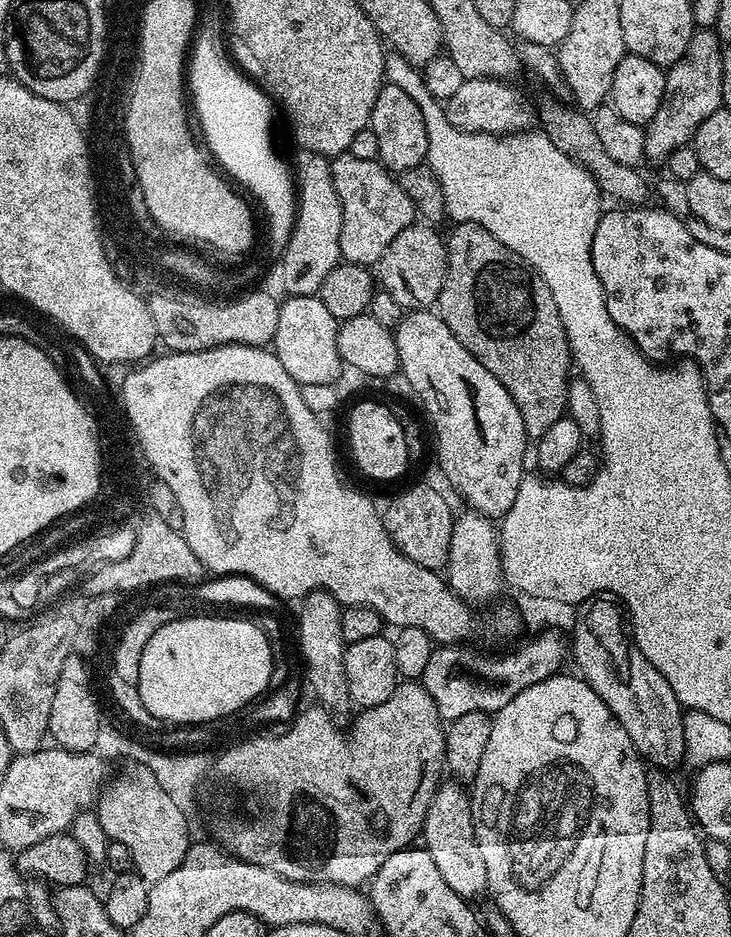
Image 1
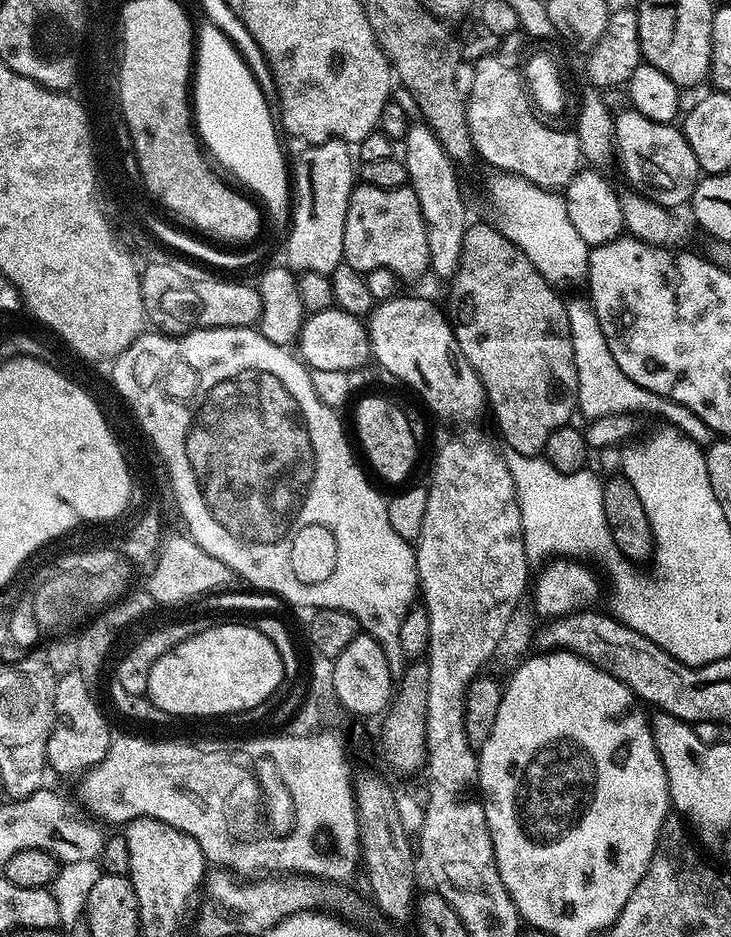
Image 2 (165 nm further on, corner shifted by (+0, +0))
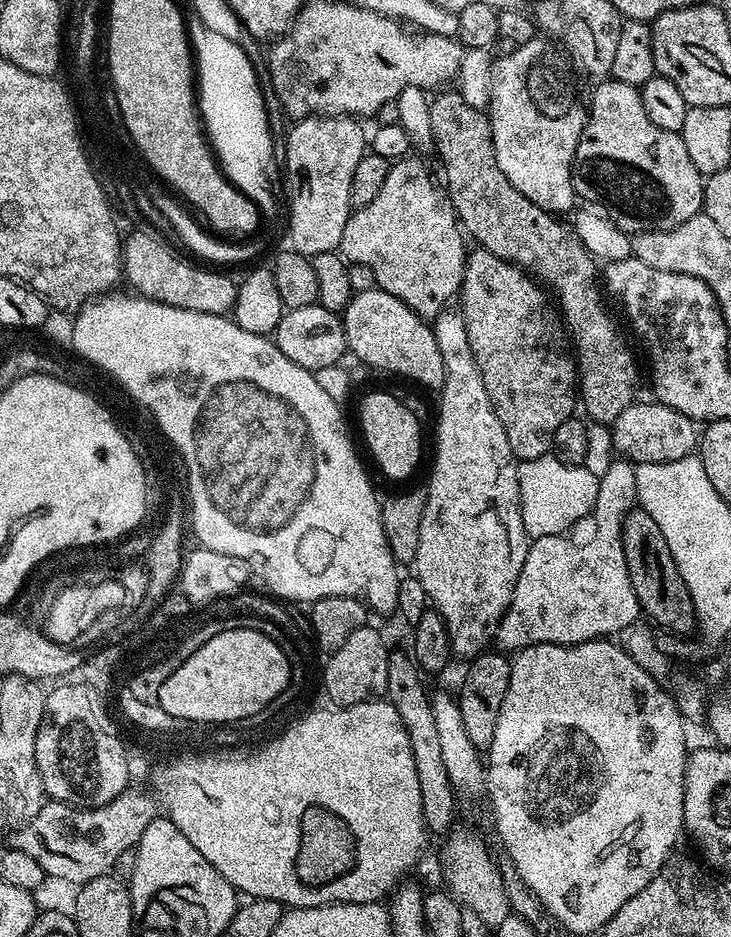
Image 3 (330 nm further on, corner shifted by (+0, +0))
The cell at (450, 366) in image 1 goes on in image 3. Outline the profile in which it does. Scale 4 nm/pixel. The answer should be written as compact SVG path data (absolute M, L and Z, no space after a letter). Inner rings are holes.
M374 287L368 292L353 295L342 313L348 348L359 363L369 369L381 368L384 372L397 372L416 384L425 384L433 390L444 382L444 362L438 350L433 325L425 317L407 308L398 298Z

